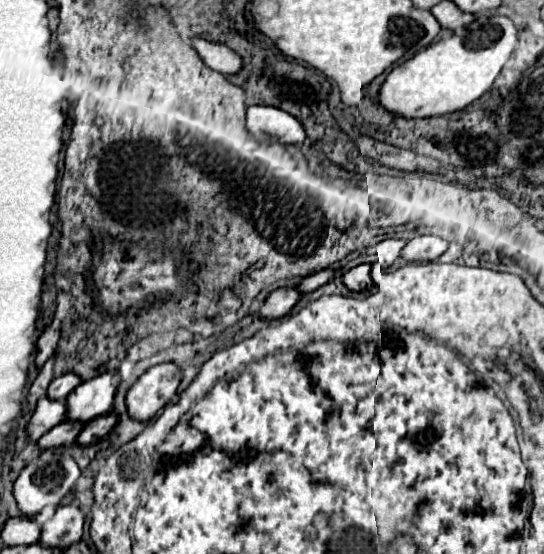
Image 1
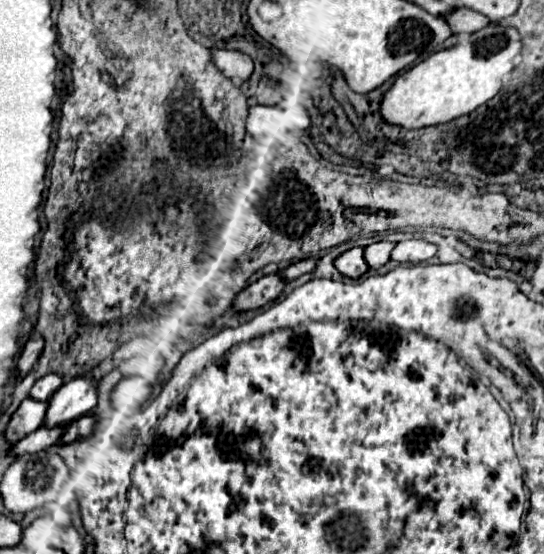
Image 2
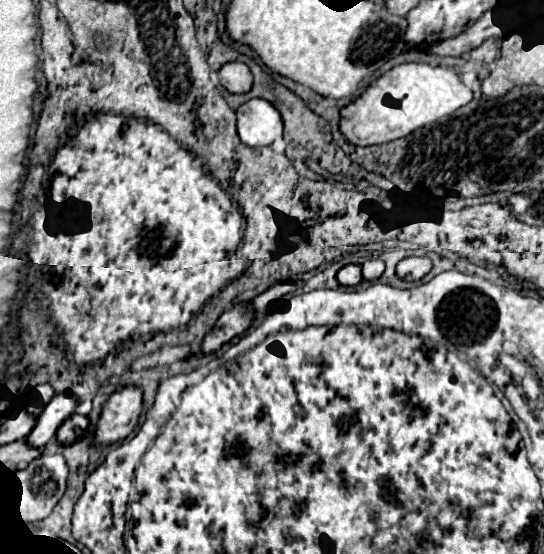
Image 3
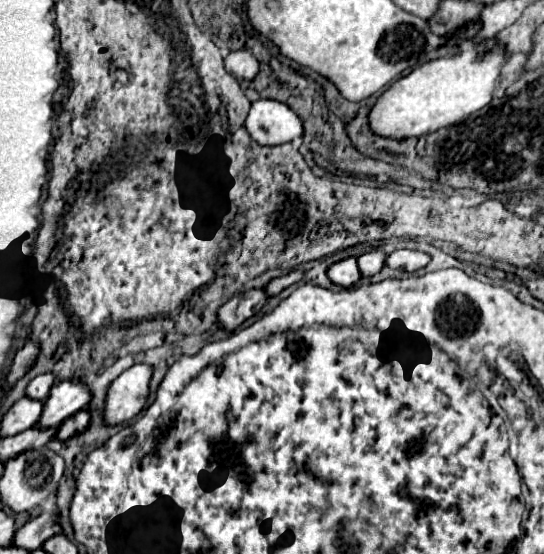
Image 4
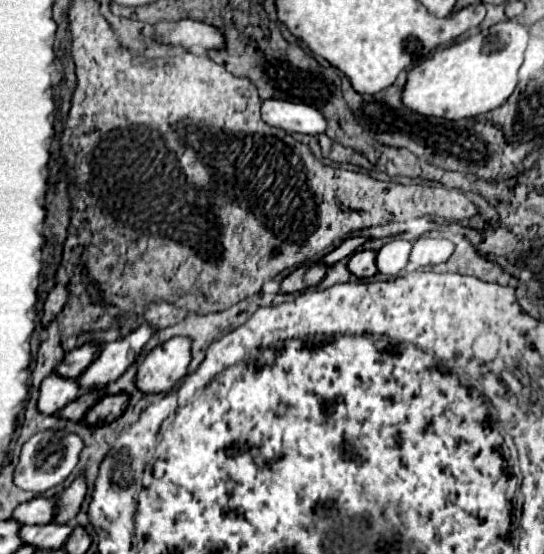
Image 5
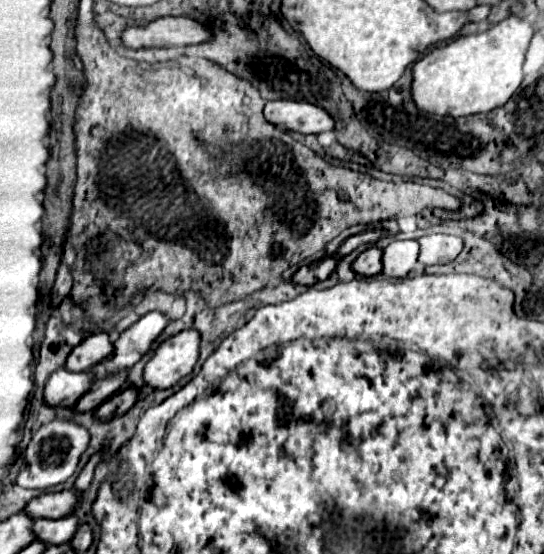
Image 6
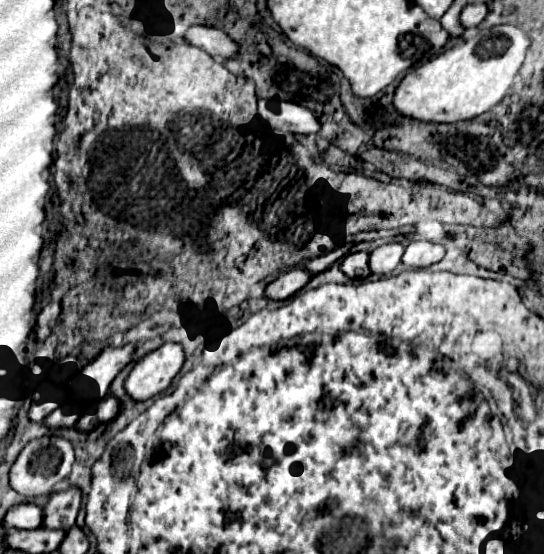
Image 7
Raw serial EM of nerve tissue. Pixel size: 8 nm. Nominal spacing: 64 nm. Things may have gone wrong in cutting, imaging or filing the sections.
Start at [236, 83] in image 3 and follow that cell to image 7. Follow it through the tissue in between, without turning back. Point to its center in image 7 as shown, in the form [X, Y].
[217, 43]

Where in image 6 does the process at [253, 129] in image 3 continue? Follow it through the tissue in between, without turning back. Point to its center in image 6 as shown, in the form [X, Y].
[303, 117]

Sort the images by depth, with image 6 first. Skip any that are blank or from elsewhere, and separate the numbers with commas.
6, 5, 7, 1, 2, 4, 3

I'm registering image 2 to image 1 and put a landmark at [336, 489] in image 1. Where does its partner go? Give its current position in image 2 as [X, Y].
[332, 471]

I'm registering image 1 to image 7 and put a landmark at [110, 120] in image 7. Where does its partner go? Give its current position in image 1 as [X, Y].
[117, 131]

